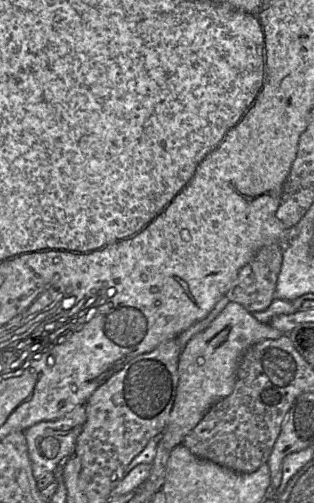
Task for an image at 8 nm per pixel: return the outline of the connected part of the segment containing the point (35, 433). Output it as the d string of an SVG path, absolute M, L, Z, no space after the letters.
M81 404L60 419L42 421L24 431L32 471L37 483L47 473L54 472L59 464L63 466L67 458L75 455L77 437L83 430L86 418L86 404Z

